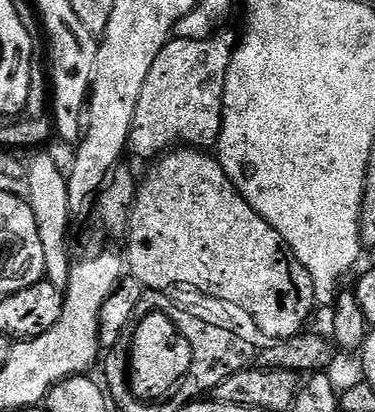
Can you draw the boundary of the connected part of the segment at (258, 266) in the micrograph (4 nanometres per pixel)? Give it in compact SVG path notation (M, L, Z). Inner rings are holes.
M182 146L165 153L151 168L154 169L147 174L146 181L143 179L137 185L137 201L128 227L128 268L143 289L174 288L177 284L195 288L247 312L255 326L274 342L289 340L303 331L310 311L316 308L312 278L308 278L308 270L300 266L284 238L248 206L217 159L209 151Z

